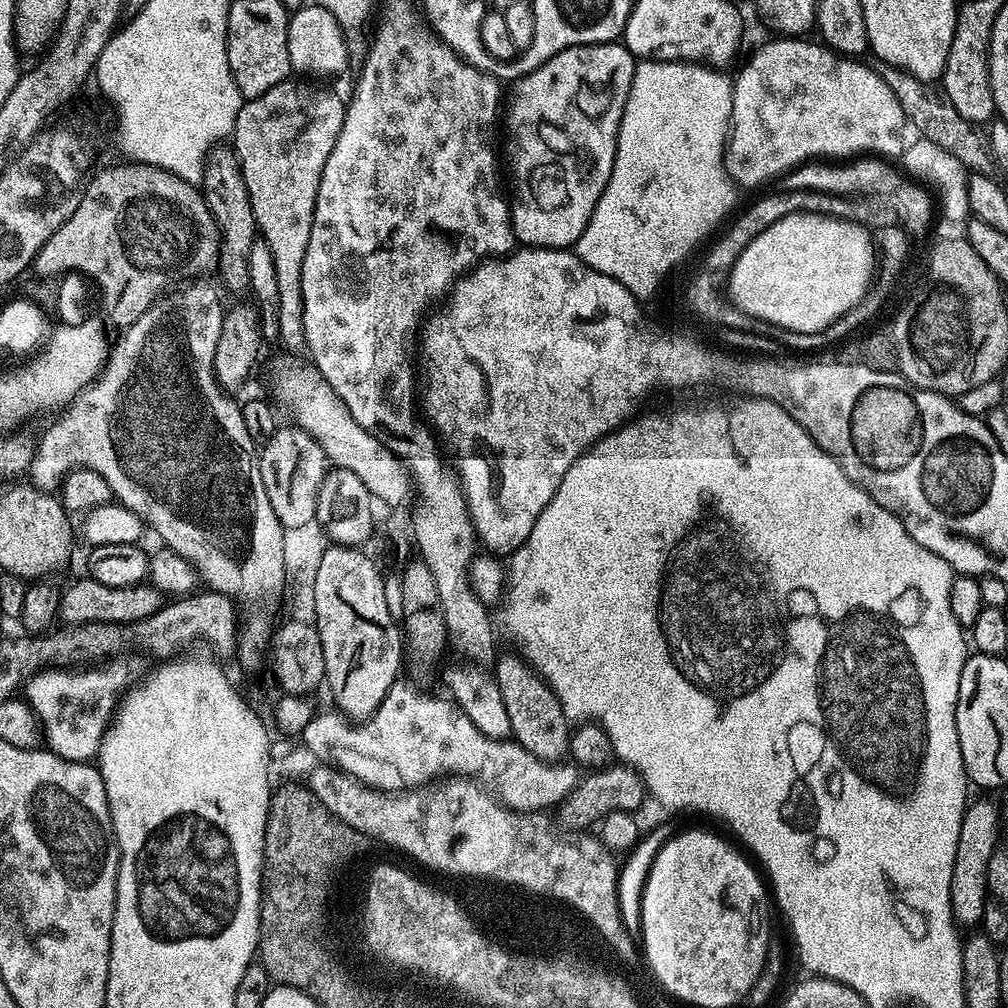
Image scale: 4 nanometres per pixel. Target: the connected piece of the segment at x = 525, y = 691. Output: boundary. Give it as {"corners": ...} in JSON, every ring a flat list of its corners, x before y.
{"corners":[[501,653,492,673,510,720,513,739,540,759,554,760,567,751,570,718,548,683,521,655]]}

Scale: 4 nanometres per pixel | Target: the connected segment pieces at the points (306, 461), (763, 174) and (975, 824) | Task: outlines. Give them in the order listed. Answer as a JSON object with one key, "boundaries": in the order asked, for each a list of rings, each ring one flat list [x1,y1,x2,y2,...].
{"boundaries":[[[299,426,277,427,275,434,263,441,259,449,262,485,285,528,303,526,317,519,316,503,320,500,320,487,324,484,324,464,326,457,322,446,311,434]],[[776,38,769,44,764,44,744,64,744,69,734,76,732,86,732,118,728,142,724,149,724,169,728,171,728,179,733,184,744,188,756,188,767,180,775,181,781,174,796,168,813,158,857,158,865,154,875,154,881,158,898,158,901,138,901,117,904,115,903,108,898,102,893,90,886,84,874,68,869,68,867,63,856,58,849,58,823,43,811,44,808,38]],[[973,799,964,810,962,830,958,830,958,850,954,854,954,874,950,882,951,915,961,925,983,921,984,902,989,899,986,882,986,865,990,854,998,847,1000,836,1000,812,992,800]]]}

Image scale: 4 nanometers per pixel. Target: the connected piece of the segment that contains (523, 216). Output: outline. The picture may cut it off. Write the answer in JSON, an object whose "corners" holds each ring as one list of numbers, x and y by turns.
{"corners":[[623,43,583,44,554,54,538,70,515,81,506,120,508,116,508,148,512,151,512,172,516,175,512,229,521,245,568,250,578,242,582,230,586,230,614,170,620,123,637,63,637,57]]}

